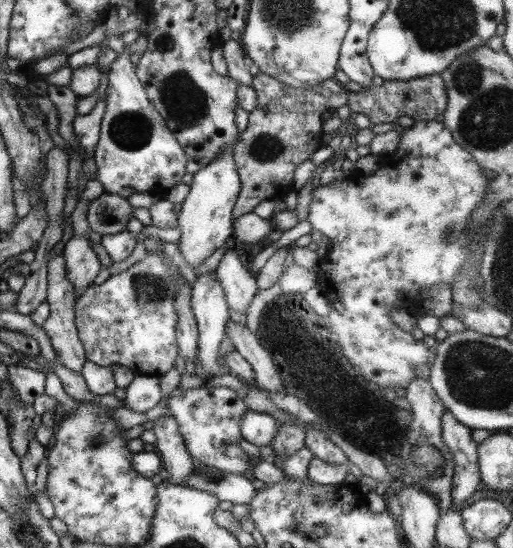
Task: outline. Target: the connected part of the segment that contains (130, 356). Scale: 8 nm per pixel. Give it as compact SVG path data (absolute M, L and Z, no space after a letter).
M148 255L127 270L108 276L100 285L90 285L77 296L73 307L77 338L88 361L98 367L111 367L118 363L133 375L161 376L172 369L177 355L175 340L176 312L173 308L173 279L163 263L162 255Z

